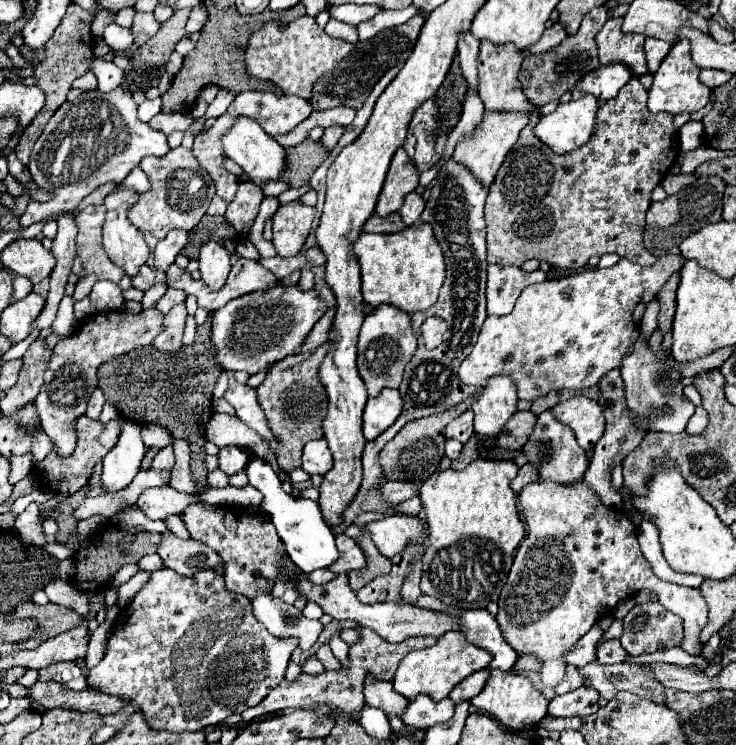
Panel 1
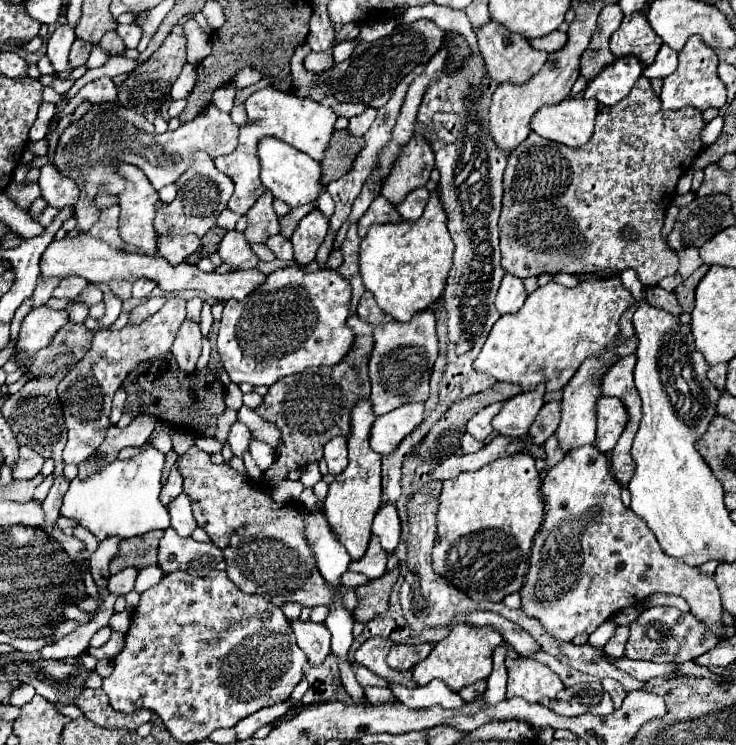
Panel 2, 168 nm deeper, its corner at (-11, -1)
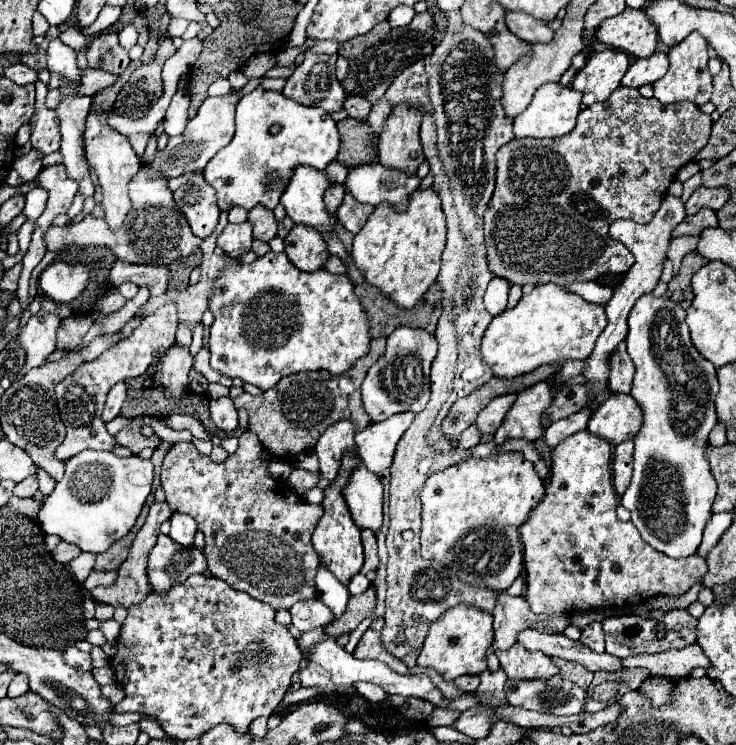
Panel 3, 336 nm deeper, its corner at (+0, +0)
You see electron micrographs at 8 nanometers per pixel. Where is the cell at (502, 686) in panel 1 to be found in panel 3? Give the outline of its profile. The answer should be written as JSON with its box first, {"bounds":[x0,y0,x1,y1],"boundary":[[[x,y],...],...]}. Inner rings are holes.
{"bounds":[496,644,558,680],"boundary":[[[514,644],[506,652],[496,652],[502,670],[510,680],[548,680],[558,674],[558,668],[542,652],[528,652]]]}

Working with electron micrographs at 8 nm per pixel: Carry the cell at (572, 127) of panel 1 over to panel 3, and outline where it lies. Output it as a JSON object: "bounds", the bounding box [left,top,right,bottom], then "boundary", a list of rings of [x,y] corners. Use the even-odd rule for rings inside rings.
{"bounds":[514,84,582,138],"boundary":[[[546,84],[544,88],[538,88],[530,106],[516,116],[514,120],[514,138],[560,138],[574,130],[576,116],[582,110],[582,92],[576,92],[570,86],[560,84]]]}

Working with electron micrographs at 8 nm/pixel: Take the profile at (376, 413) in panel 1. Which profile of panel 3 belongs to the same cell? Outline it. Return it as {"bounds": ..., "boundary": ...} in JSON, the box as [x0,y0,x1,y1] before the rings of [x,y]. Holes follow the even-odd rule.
{"bounds":[354,412,412,474],"boundary":[[[400,412],[396,416],[390,416],[388,420],[370,424],[354,436],[360,458],[370,472],[382,474],[382,470],[386,470],[392,464],[396,444],[400,436],[408,430],[412,420],[412,412]]]}

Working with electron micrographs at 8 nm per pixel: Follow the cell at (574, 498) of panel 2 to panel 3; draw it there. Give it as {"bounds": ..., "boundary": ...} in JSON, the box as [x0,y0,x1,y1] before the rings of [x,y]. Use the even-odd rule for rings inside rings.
{"bounds":[520,430,708,618],"boundary":[[[588,430],[576,432],[552,450],[552,466],[546,494],[520,528],[526,570],[524,598],[534,614],[554,618],[584,610],[642,604],[656,594],[678,596],[686,594],[696,582],[702,582],[704,574],[708,572],[706,560],[698,554],[678,560],[664,556],[642,540],[632,522],[620,522],[616,518],[618,496],[612,484],[610,458],[612,446],[598,436],[592,436]]]}

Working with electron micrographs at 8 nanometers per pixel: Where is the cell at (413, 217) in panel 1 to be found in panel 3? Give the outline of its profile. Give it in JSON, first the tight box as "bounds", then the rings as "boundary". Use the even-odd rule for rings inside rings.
{"bounds":[344,164,418,212],"boundary":[[[362,164],[348,172],[344,182],[346,190],[360,202],[380,206],[388,204],[402,212],[408,206],[410,194],[418,190],[418,176],[404,176],[394,168],[384,168],[380,164]]]}

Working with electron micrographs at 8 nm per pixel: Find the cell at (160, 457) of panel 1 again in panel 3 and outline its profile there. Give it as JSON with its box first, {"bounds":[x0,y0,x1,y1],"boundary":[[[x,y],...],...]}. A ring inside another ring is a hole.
{"bounds":[90,502,172,606],"boundary":[[[154,502],[150,506],[150,512],[148,512],[148,518],[144,522],[144,526],[138,530],[132,546],[130,546],[130,554],[128,558],[122,562],[120,570],[118,570],[118,580],[112,586],[96,586],[90,594],[96,602],[104,602],[104,604],[112,604],[112,606],[132,606],[132,604],[138,604],[146,592],[150,590],[150,584],[148,584],[148,576],[146,576],[146,564],[148,564],[148,552],[152,550],[152,546],[156,544],[156,538],[160,534],[160,524],[164,520],[168,520],[172,514],[172,508],[166,504],[166,502]]]}

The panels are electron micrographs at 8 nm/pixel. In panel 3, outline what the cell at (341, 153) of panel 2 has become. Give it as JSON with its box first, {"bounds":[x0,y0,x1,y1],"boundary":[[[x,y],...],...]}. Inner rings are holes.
{"bounds":[336,118,376,168],"boundary":[[[346,118],[338,122],[340,134],[340,152],[336,162],[346,168],[354,168],[358,164],[370,164],[376,160],[376,150],[372,148],[372,130],[366,122],[356,122]]]}

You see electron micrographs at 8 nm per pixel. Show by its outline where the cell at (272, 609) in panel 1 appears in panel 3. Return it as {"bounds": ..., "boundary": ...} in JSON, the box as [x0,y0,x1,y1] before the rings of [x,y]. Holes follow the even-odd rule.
{"bounds":[296,628,444,704],"boundary":[[[314,628],[314,630],[302,632],[300,638],[296,638],[296,642],[298,642],[298,648],[302,650],[302,654],[306,656],[306,666],[300,670],[302,686],[318,686],[318,688],[324,688],[324,692],[332,692],[334,688],[354,686],[354,682],[366,680],[366,682],[374,682],[380,688],[384,688],[386,694],[398,694],[404,698],[414,696],[414,698],[428,700],[432,704],[440,704],[440,700],[444,700],[442,692],[432,684],[428,674],[400,676],[378,660],[358,660],[352,654],[348,654],[342,646],[338,646],[336,640],[324,632],[324,628]]]}

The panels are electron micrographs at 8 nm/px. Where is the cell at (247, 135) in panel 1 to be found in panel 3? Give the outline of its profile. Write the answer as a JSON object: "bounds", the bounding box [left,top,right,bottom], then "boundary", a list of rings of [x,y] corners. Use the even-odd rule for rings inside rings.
{"bounds":[280,164,336,232],"boundary":[[[304,164],[296,166],[280,198],[280,204],[286,208],[286,216],[296,224],[302,222],[320,232],[332,232],[336,218],[332,218],[324,208],[324,192],[330,184],[332,182],[324,170]]]}

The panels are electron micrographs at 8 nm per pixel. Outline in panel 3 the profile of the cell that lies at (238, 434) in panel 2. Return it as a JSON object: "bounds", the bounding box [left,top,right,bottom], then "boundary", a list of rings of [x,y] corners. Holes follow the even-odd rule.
{"bounds":[210,398,238,434],"boundary":[[[230,398],[210,402],[210,418],[218,430],[224,430],[228,434],[238,428],[238,414]]]}

